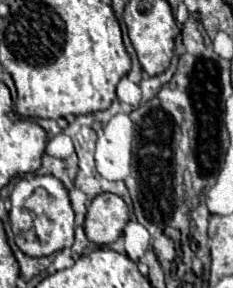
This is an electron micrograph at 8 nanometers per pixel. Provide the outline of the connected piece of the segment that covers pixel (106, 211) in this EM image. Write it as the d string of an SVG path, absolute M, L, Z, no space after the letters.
M102 193L96 195L88 207L84 231L92 243L110 245L122 235L126 223L128 223L126 203L118 195Z

